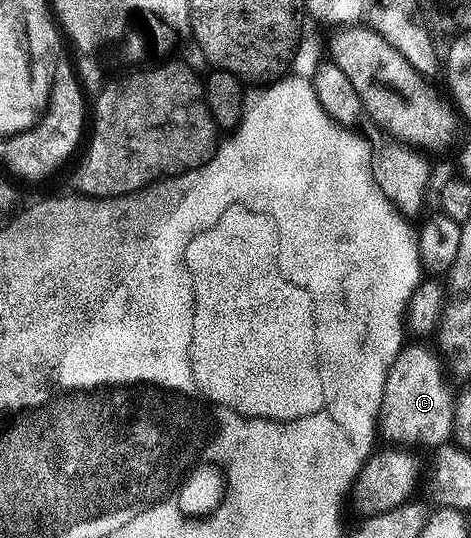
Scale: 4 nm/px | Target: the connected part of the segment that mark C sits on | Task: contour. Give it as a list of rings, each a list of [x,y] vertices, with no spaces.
[[[404,345],[389,368],[389,376],[385,376],[378,433],[391,441],[388,443],[403,448],[438,448],[452,441],[455,394],[447,383],[444,359],[432,350],[427,346]]]

